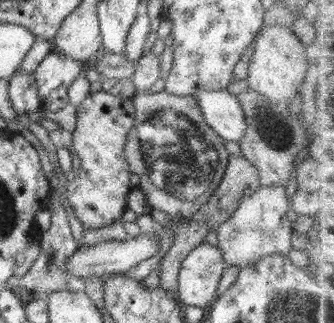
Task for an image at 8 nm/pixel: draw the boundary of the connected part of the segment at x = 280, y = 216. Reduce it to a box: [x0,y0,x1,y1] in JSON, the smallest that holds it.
[215,186,296,267]

